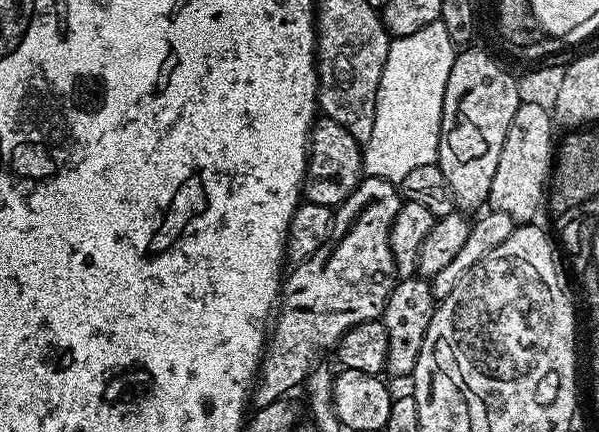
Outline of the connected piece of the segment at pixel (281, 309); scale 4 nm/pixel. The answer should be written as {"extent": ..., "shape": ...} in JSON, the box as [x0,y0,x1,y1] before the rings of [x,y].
{"extent":[253,177,401,408],"shape":[[[370,177],[360,179],[357,189],[353,189],[346,201],[334,208],[331,233],[321,249],[314,251],[303,262],[294,264],[286,272],[281,284],[277,314],[263,352],[261,374],[253,388],[253,403],[256,408],[290,396],[294,387],[302,388],[307,375],[324,358],[323,354],[326,351],[334,352],[341,337],[349,329],[374,319],[382,320],[383,311],[387,308],[391,291],[397,282],[391,248],[391,223],[397,217],[400,206],[401,192],[396,184]]]}

